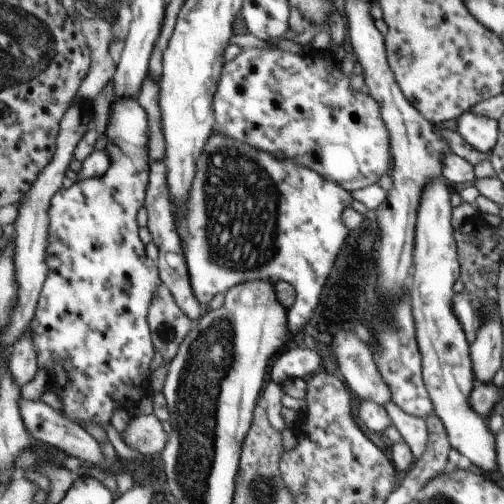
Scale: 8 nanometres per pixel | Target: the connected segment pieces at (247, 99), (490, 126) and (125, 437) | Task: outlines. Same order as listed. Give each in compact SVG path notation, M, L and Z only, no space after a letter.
M267 47L243 48L233 60L224 64L213 110L217 134L231 136L273 156L284 154L323 174L327 180L339 182L351 193L375 184L391 162L389 136L381 120L379 104L367 90L357 92L351 88L351 77L341 70L340 61L331 54L331 47L311 48L306 54Z
M469 111L462 112L456 119L455 131L469 146L486 155L494 149L495 136L498 136L495 119L483 118Z
M139 415L132 418L121 438L129 448L139 452L145 458L161 452L168 441L163 424L155 415Z

